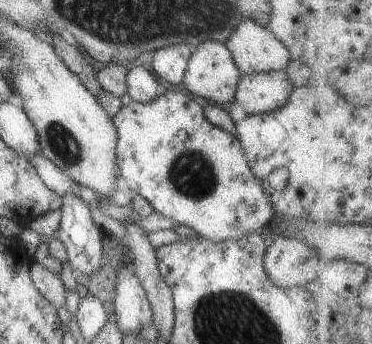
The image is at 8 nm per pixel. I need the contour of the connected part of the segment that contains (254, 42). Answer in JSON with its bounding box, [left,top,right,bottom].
[224,19,291,74]

